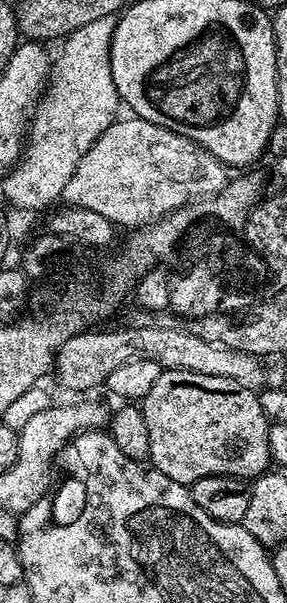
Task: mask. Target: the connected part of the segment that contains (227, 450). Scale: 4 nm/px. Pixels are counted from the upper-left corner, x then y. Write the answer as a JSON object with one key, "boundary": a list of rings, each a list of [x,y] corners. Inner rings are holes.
{"boundary":[[[162,369],[159,380],[155,380],[151,392],[147,392],[143,399],[143,409],[147,416],[147,429],[151,432],[149,458],[152,465],[186,488],[207,476],[235,476],[252,480],[270,469],[270,421],[261,407],[258,391],[252,386],[244,386],[242,382],[236,382],[227,376],[207,376],[203,372]]]}

